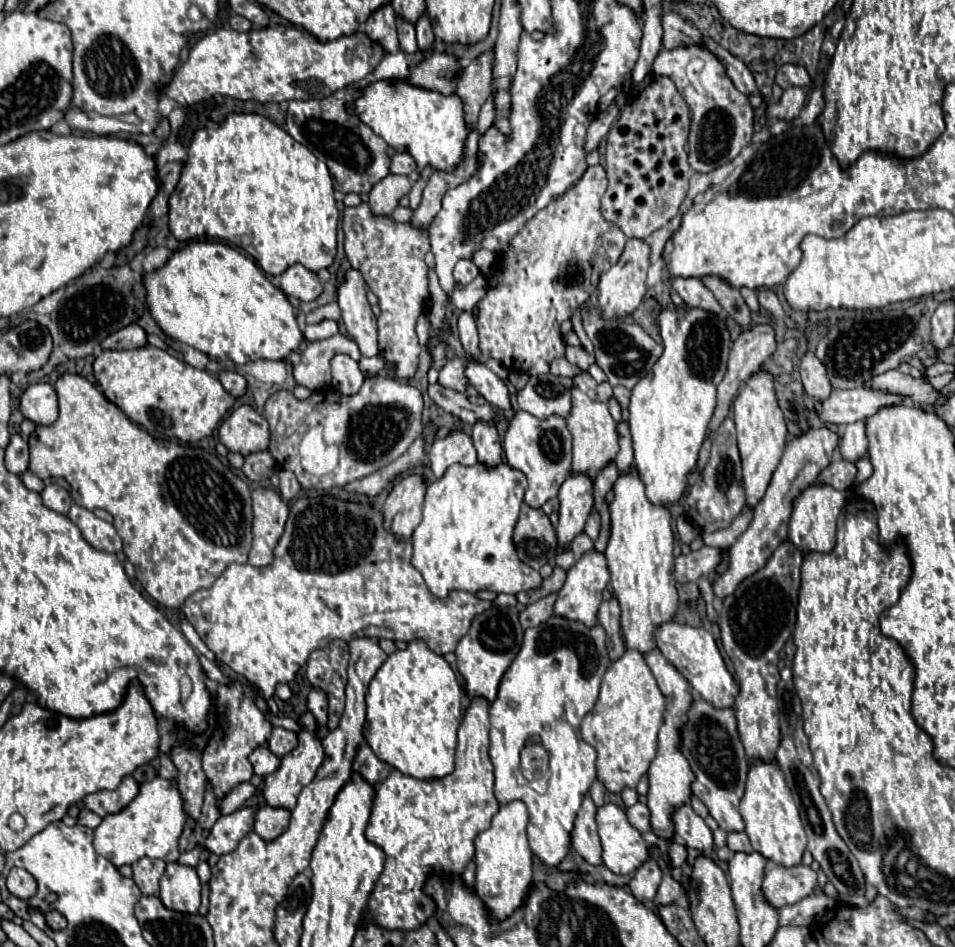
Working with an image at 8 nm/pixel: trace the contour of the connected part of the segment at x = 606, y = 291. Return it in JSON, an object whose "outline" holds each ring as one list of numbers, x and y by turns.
{"outline":[[629,238,619,262,611,270,601,274,599,306,601,306,605,318,613,320,613,318,627,316,641,304,641,300,643,300,645,292,647,292,645,290,645,280,647,280,647,270,649,270,649,256,651,256,651,248,649,248,649,244,645,240]]}

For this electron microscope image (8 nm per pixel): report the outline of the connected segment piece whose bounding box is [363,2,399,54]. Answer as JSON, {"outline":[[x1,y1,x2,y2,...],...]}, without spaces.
{"outline":[[387,2,385,6,381,6,381,10,375,10,363,30,373,38,377,40,379,44,383,44,383,48,387,52,397,52,399,50,399,42,397,42,397,32,395,32,395,10,391,6,391,2]]}

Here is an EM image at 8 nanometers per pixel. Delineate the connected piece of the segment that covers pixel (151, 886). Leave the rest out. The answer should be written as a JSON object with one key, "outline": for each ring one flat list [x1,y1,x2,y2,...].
{"outline":[[141,858,133,864,133,882,145,896,159,896,159,878,165,872,163,860]]}

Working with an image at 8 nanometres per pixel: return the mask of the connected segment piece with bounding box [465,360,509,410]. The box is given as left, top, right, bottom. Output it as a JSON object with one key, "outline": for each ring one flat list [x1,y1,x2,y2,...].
{"outline":[[467,360,465,378,469,380,469,384,481,396,487,398,489,404,493,404,501,410,509,410,509,390,507,390,507,386,483,362]]}

